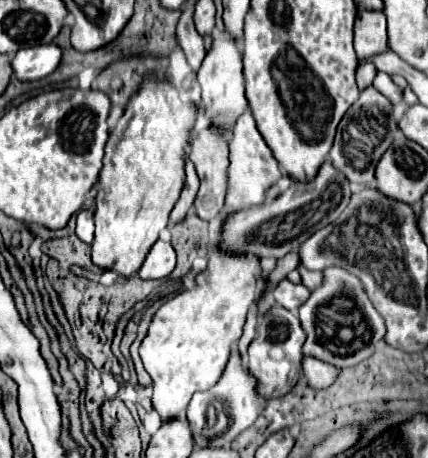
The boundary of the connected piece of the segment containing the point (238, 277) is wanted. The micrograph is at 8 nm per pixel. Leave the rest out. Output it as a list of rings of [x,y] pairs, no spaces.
[[[210,247],[210,263],[196,277],[196,287],[182,291],[156,311],[148,337],[140,345],[140,357],[152,377],[152,407],[164,423],[182,417],[196,391],[206,391],[218,383],[232,345],[242,337],[258,279],[260,261],[256,257],[238,257]]]

